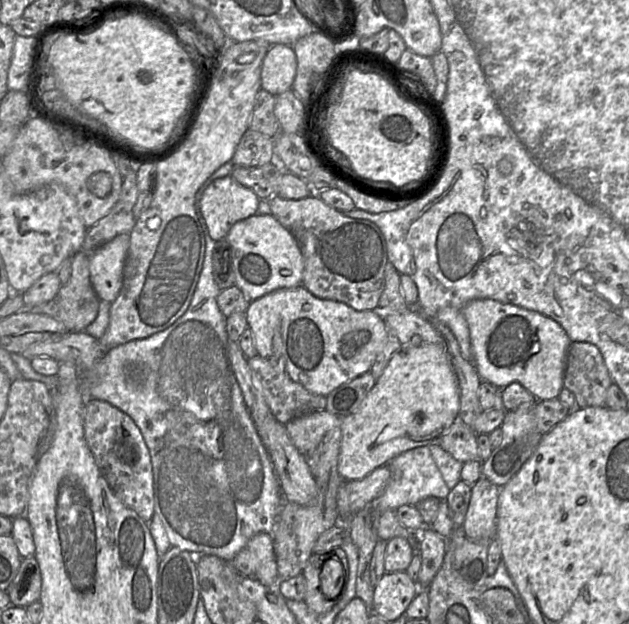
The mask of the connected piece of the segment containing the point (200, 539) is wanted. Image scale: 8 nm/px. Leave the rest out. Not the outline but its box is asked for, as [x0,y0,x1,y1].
[85,161,285,562]

